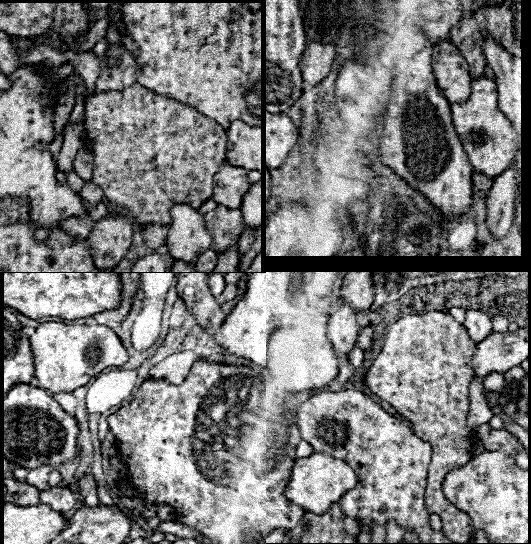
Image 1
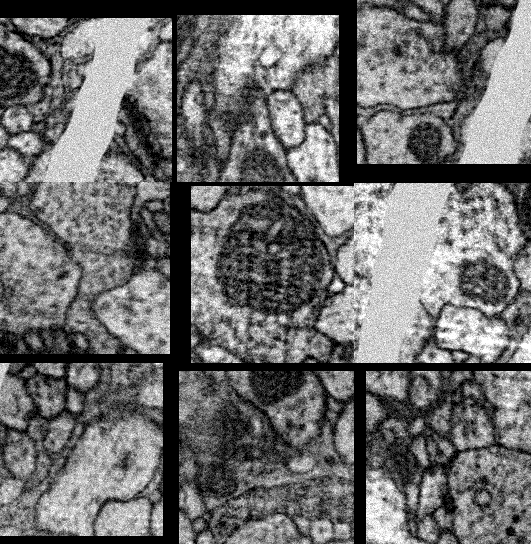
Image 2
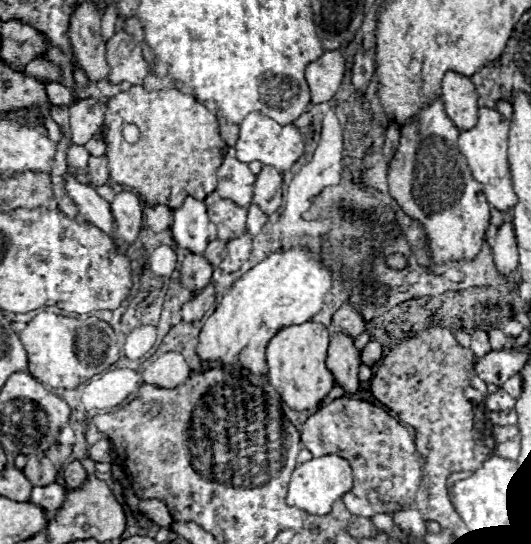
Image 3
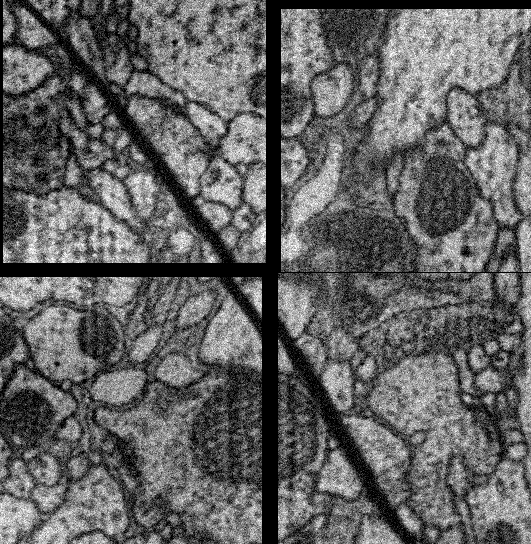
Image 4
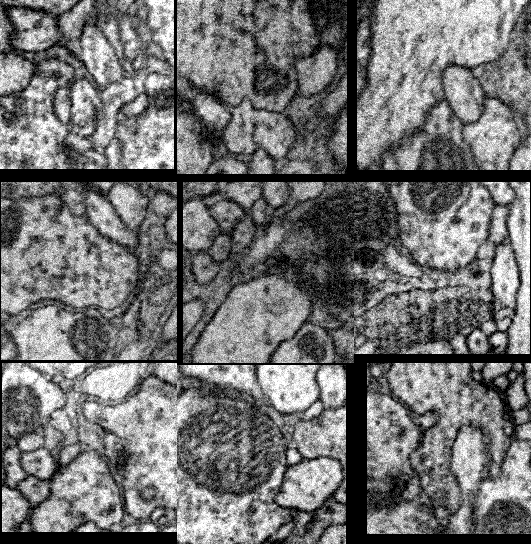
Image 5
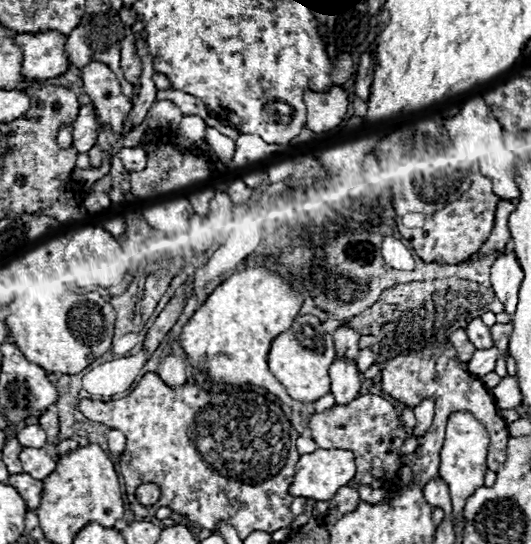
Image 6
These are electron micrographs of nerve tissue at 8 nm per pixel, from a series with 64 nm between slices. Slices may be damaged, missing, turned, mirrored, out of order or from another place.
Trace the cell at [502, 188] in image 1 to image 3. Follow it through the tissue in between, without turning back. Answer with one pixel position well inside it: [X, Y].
[506, 253]

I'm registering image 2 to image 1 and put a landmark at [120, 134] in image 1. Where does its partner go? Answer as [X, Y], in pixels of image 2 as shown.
[478, 492]

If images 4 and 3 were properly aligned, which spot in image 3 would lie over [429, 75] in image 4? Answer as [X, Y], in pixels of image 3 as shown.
[423, 60]

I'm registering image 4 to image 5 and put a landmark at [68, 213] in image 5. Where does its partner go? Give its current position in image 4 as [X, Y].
[79, 199]

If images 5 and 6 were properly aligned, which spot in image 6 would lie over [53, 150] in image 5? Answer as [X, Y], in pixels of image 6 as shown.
[55, 182]

